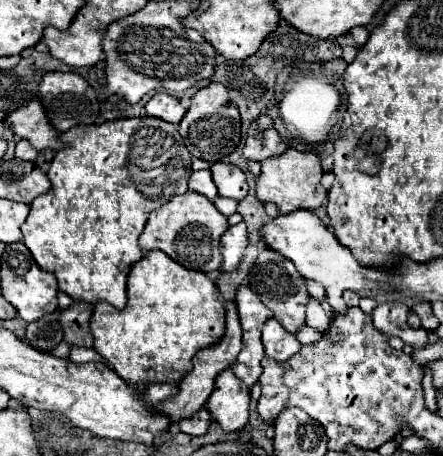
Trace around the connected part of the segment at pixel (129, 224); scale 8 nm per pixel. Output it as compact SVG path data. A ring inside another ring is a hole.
M147 115L147 117L131 117L131 119L119 119L119 121L105 121L101 125L81 125L81 127L73 127L73 129L59 135L59 141L63 143L63 147L59 151L55 151L55 157L53 157L53 161L49 165L49 171L47 171L49 181L51 181L51 189L45 195L33 199L33 203L29 205L31 211L25 219L25 223L21 225L21 231L23 231L23 243L31 251L37 265L45 271L53 271L57 281L59 281L59 289L69 293L73 299L87 301L87 303L107 301L117 309L125 307L125 303L127 303L127 293L125 293L127 291L127 287L125 287L127 273L129 273L131 265L143 257L143 251L137 245L137 237L141 235L149 213L163 207L173 195L185 193L187 191L187 179L193 173L191 171L191 155L189 155L187 147L183 145L183 139L181 139L179 131L167 131L167 129L173 129L173 127L169 123L157 119L157 117Z

